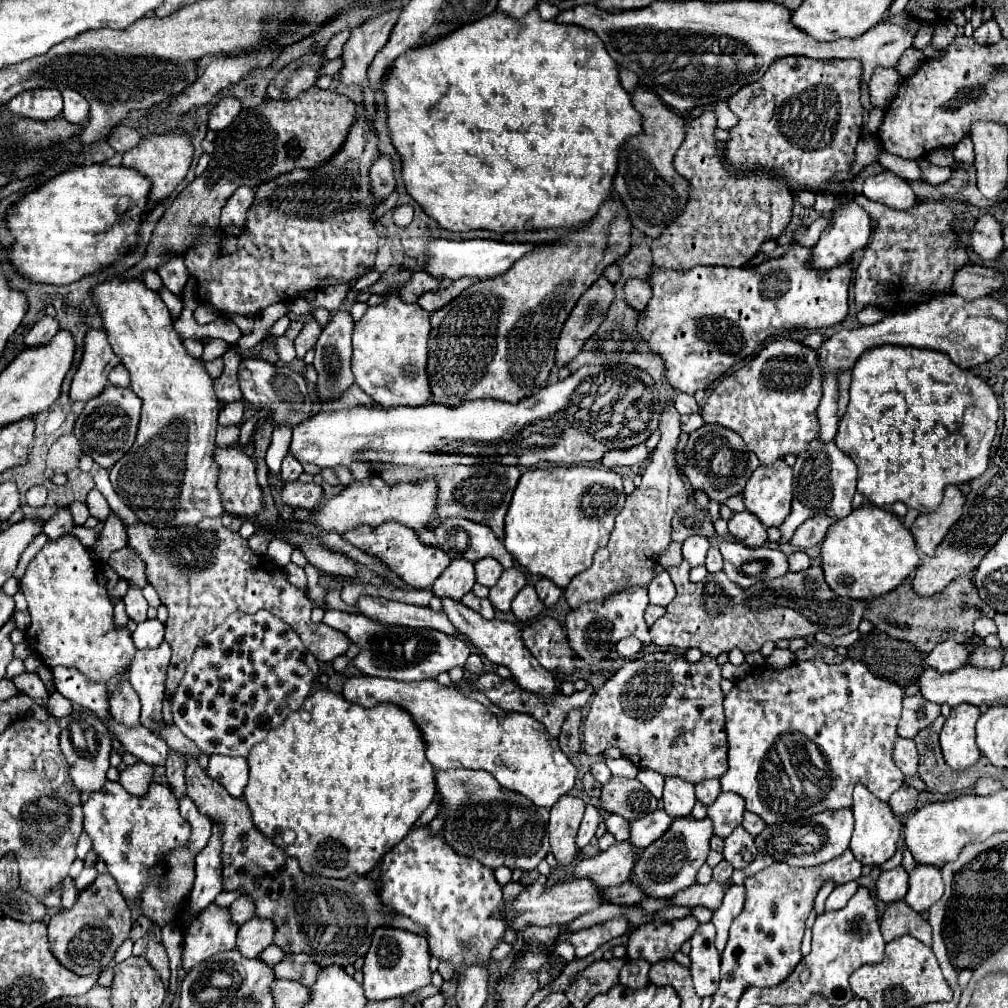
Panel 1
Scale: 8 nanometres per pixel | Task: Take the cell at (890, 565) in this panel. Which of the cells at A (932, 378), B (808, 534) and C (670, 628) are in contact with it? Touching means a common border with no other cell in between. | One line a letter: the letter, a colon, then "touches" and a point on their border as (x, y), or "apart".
A: touches (876, 505)
B: touches (826, 532)
C: touches (832, 590)

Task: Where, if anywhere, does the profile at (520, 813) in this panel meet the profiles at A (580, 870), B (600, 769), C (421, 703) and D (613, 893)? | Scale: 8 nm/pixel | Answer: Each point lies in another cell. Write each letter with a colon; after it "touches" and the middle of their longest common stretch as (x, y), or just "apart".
A: apart
B: apart
C: touches (497, 781)
D: apart

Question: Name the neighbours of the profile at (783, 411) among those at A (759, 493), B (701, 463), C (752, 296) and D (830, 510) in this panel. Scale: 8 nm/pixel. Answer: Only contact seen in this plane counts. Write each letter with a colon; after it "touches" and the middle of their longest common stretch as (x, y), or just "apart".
A: touches (771, 462)
B: touches (740, 436)
C: touches (750, 359)
D: touches (807, 446)

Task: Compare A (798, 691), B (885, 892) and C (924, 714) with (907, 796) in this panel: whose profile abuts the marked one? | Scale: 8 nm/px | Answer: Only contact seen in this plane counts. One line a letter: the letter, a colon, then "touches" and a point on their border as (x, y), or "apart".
A: touches (894, 791)
B: apart
C: apart

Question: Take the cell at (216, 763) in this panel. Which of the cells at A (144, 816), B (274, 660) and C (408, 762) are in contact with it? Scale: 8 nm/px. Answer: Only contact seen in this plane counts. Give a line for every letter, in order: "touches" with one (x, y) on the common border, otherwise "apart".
A: apart
B: touches (228, 755)
C: touches (247, 777)

